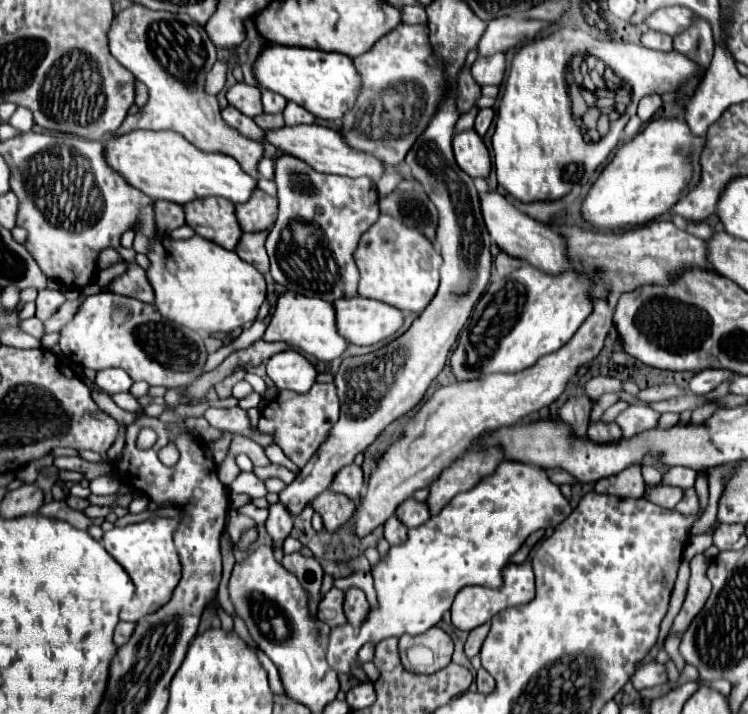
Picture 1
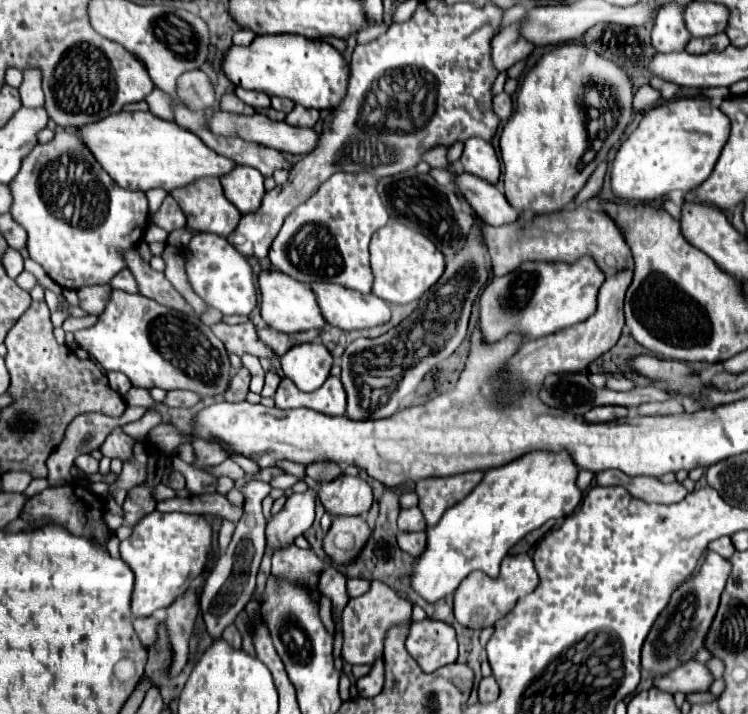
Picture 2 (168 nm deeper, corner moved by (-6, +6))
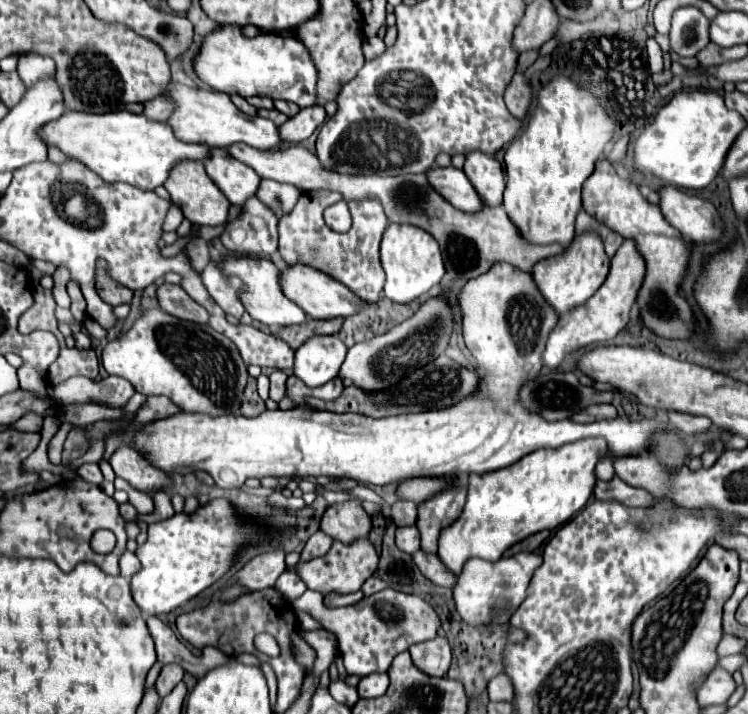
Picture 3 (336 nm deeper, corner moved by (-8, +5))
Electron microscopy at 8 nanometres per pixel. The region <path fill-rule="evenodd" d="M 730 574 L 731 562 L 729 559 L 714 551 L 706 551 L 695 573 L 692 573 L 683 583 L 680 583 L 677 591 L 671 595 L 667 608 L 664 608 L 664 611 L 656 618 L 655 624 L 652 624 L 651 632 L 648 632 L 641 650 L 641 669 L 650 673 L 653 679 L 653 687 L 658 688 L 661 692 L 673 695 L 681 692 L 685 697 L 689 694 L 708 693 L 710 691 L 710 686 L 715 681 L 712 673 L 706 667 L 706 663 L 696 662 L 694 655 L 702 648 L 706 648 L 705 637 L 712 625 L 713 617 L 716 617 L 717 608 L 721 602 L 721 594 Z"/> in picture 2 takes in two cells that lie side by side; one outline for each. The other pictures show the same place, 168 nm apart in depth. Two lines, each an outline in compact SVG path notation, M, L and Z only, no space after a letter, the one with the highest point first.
M706 551L698 569L680 583L671 595L667 608L658 615L651 632L648 632L641 650L641 669L651 677L662 677L685 662L691 662L694 655L706 648L705 637L716 617L721 594L731 574L731 562L714 551Z
M694 659L673 669L668 675L652 679L653 687L661 692L673 695L681 692L685 697L699 692L708 693L712 682L715 681L706 663L702 664Z

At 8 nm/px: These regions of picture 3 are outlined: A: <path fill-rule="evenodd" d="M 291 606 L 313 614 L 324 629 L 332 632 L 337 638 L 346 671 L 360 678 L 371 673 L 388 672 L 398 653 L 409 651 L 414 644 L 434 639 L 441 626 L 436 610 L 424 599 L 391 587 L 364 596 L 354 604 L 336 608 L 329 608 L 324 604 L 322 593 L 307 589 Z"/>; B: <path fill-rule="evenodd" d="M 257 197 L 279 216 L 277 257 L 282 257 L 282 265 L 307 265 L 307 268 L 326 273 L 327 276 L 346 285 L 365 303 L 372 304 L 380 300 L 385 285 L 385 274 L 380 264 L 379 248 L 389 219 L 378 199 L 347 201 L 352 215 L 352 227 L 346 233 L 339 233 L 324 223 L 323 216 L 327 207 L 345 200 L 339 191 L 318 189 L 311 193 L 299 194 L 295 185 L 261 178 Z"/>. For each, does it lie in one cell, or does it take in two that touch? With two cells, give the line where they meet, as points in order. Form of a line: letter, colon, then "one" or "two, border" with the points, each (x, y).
A: one
B: two, border (301, 194), (292, 208), (279, 216)

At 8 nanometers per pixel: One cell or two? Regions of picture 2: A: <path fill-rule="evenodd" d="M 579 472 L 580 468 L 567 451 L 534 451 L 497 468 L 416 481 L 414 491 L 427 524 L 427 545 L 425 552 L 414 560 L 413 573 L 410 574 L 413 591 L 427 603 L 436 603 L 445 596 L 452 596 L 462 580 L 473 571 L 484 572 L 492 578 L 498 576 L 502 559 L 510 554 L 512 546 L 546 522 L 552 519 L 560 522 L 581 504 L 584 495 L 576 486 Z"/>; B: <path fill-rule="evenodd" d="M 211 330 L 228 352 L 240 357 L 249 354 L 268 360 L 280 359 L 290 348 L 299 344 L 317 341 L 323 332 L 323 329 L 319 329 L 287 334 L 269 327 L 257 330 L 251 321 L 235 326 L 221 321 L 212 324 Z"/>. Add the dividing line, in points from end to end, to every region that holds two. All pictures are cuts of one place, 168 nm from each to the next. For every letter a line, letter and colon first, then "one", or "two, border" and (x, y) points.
A: two, border (483, 471), (481, 480), (463, 498), (452, 505), (433, 526), (427, 527)
B: two, border (257, 330), (257, 335), (280, 356)

